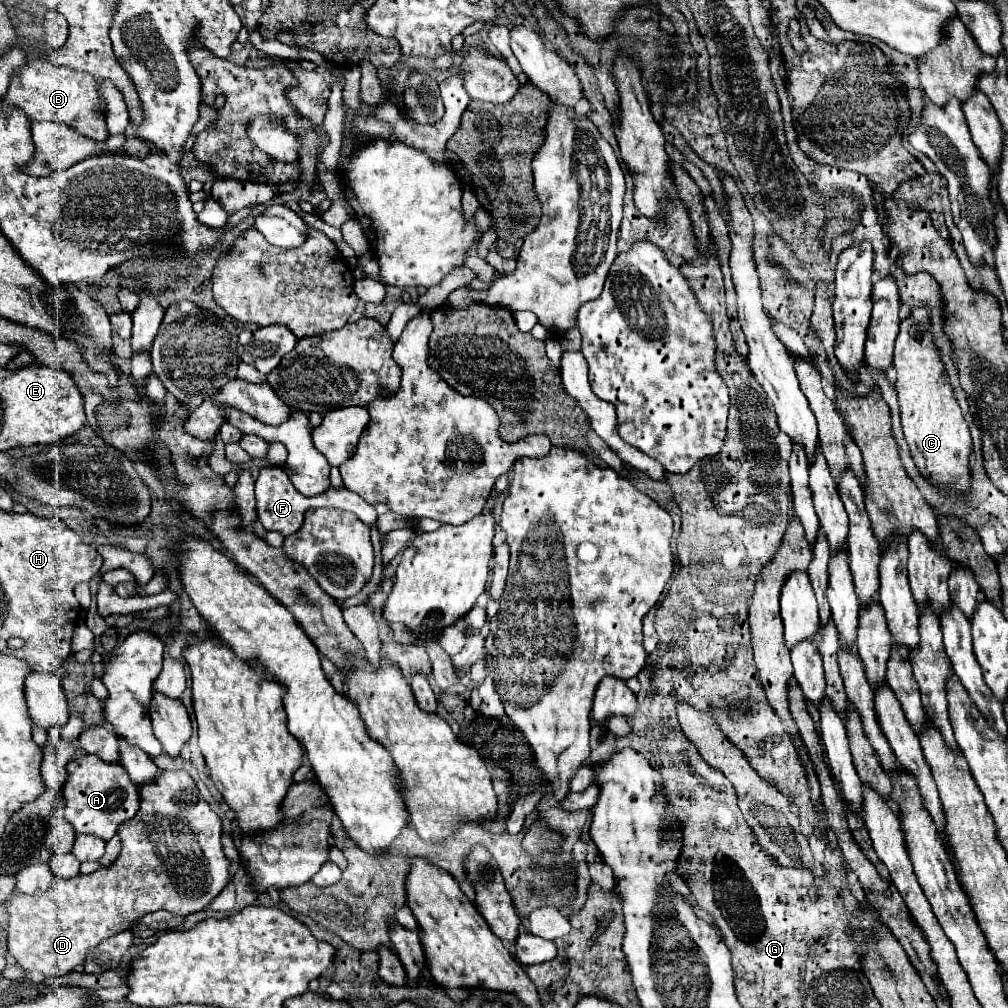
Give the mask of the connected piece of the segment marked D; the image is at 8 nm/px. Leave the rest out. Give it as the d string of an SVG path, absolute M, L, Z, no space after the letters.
M163 770L151 786L141 786L141 808L135 818L123 822L117 830L121 838L121 854L115 864L99 868L93 874L79 874L69 880L53 878L53 884L43 894L15 894L7 902L7 950L15 962L31 976L53 978L65 976L83 966L87 950L103 940L129 930L131 924L147 912L167 910L187 916L203 910L229 882L229 860L221 848L221 818L199 794L195 780L185 770Z

